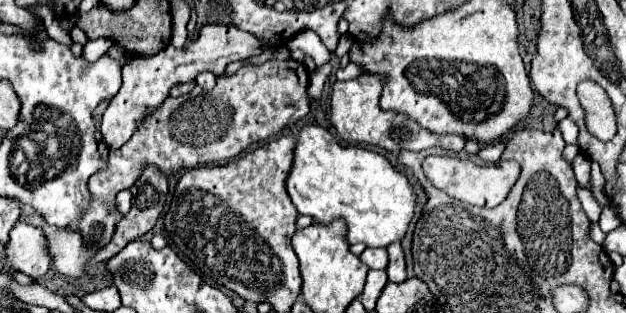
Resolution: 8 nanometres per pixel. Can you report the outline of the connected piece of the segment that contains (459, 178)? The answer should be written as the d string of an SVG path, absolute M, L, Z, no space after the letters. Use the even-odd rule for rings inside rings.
M428 157L422 163L422 171L428 177L428 181L444 191L446 195L466 201L470 205L482 205L482 207L496 207L498 203L502 203L508 195L508 191L512 189L512 185L518 179L518 169L520 165L516 161L504 161L498 165L488 165L488 167L480 167L474 165L472 161L460 161L460 159L452 159L452 157Z

